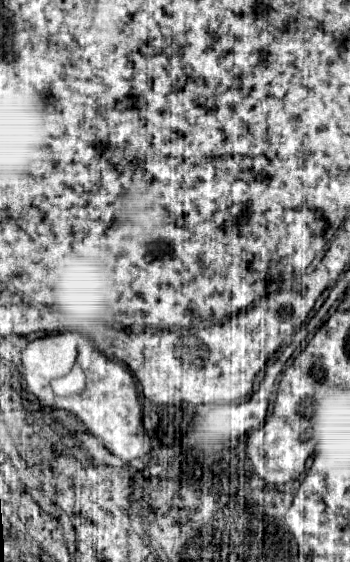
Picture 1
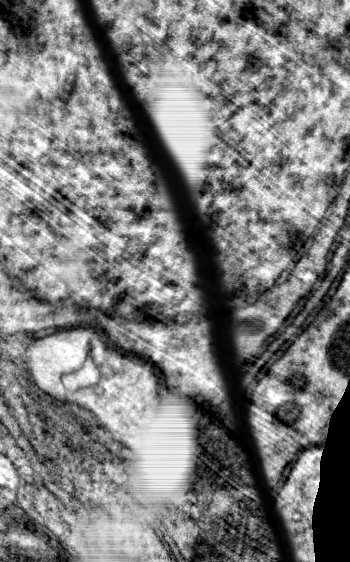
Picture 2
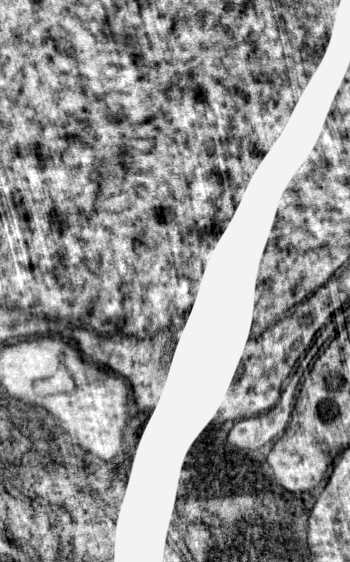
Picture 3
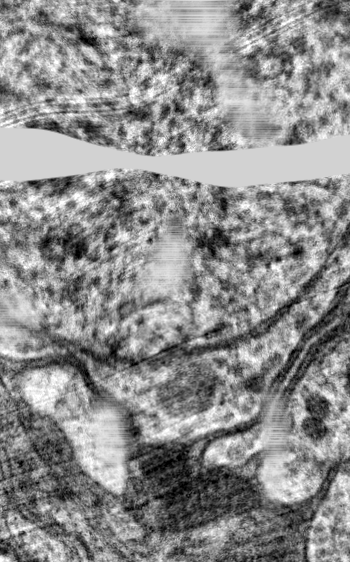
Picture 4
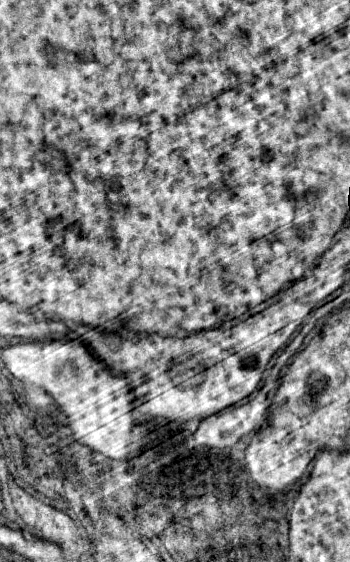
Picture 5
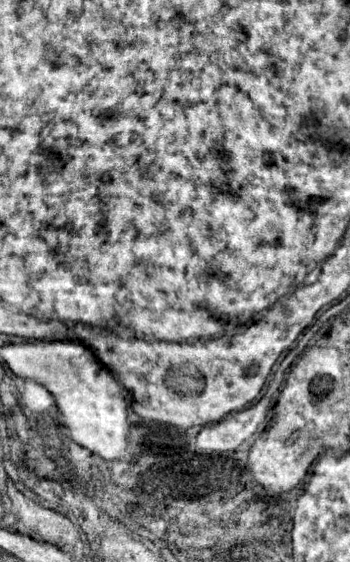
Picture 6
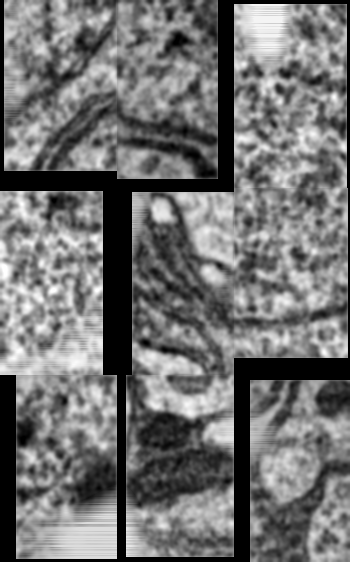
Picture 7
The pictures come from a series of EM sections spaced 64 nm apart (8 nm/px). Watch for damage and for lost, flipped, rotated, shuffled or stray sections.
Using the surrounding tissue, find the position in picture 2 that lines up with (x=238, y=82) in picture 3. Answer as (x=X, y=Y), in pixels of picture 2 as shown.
(x=230, y=95)

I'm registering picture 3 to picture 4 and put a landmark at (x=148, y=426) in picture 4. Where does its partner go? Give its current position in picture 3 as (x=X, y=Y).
(x=144, y=395)

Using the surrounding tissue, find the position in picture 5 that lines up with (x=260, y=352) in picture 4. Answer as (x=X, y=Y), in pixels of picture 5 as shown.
(x=257, y=330)

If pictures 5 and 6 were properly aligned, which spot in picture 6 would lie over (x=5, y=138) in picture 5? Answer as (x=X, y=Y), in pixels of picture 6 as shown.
(x=2, y=142)

